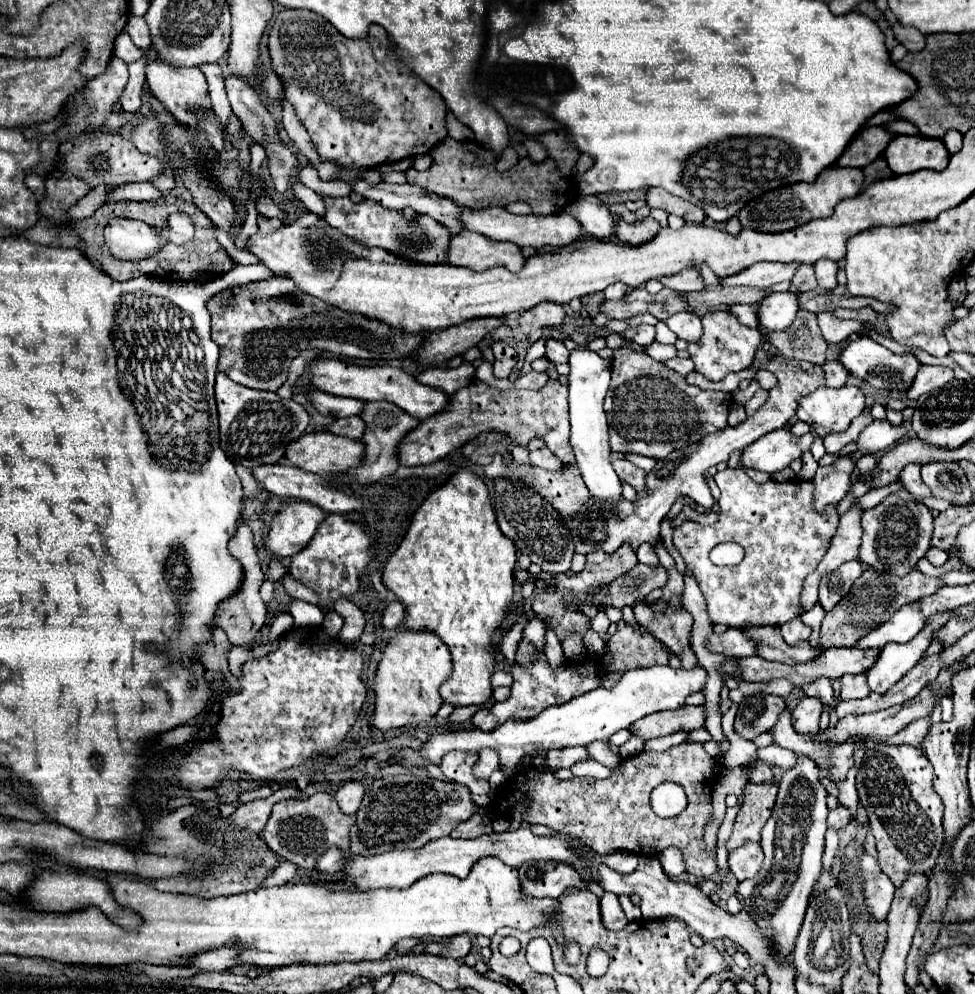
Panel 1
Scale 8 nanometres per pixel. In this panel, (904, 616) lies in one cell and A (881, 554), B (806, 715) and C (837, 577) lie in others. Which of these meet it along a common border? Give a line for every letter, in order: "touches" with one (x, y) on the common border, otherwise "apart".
A: apart
B: apart
C: apart

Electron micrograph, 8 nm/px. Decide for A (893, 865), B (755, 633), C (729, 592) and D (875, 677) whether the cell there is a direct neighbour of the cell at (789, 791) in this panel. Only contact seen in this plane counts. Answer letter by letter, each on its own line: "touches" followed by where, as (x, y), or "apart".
A: apart
B: apart
C: apart
D: apart

